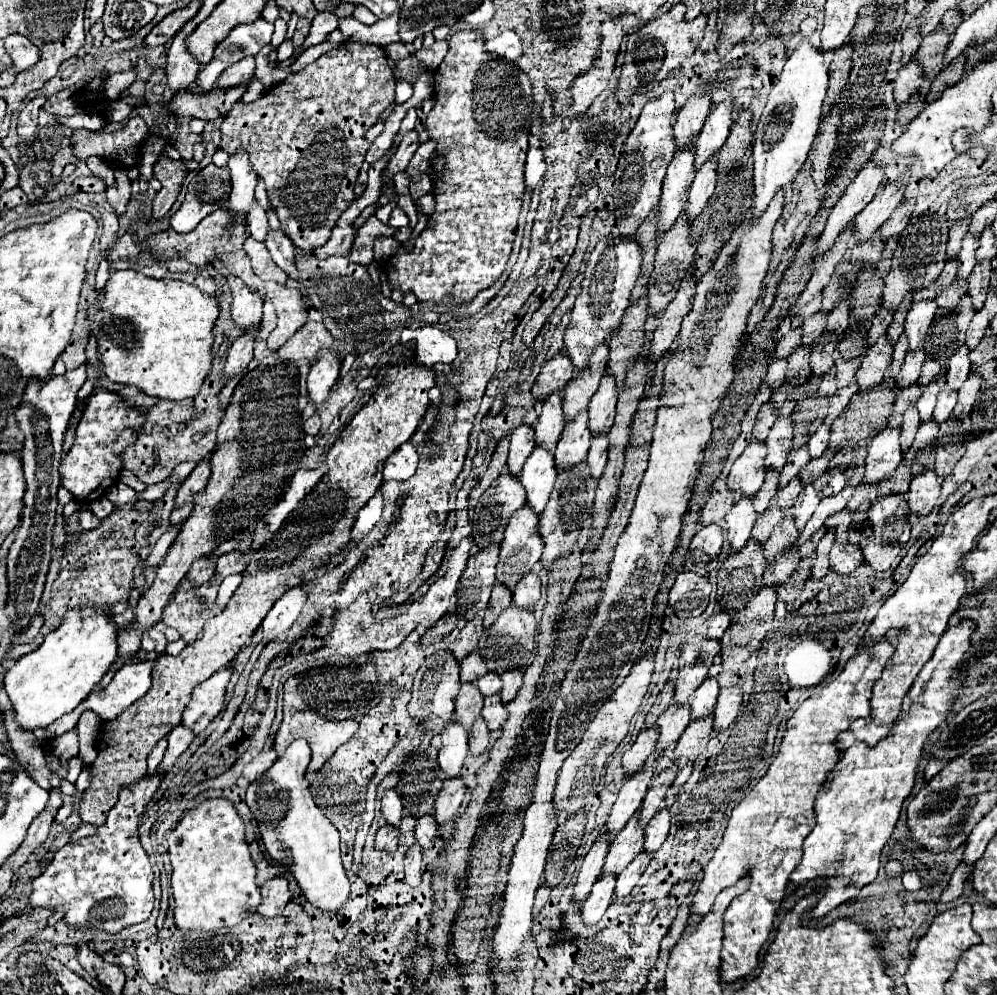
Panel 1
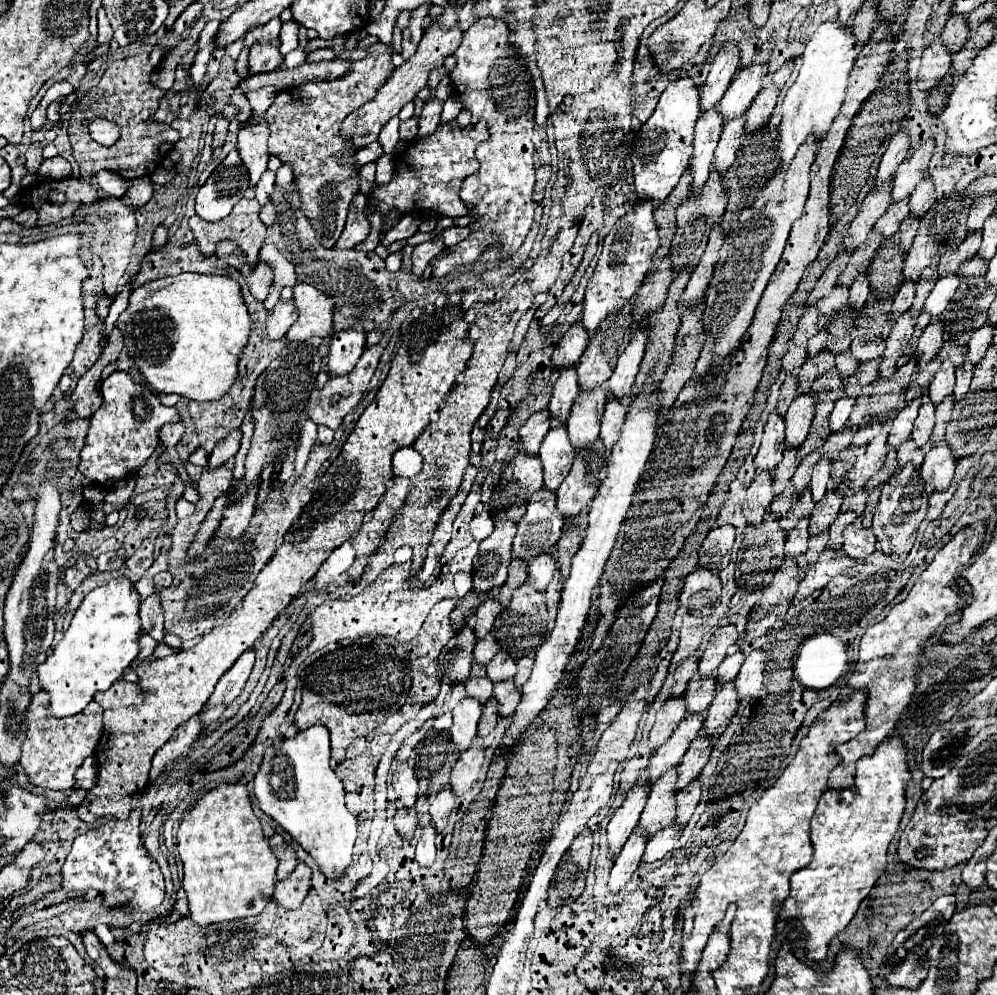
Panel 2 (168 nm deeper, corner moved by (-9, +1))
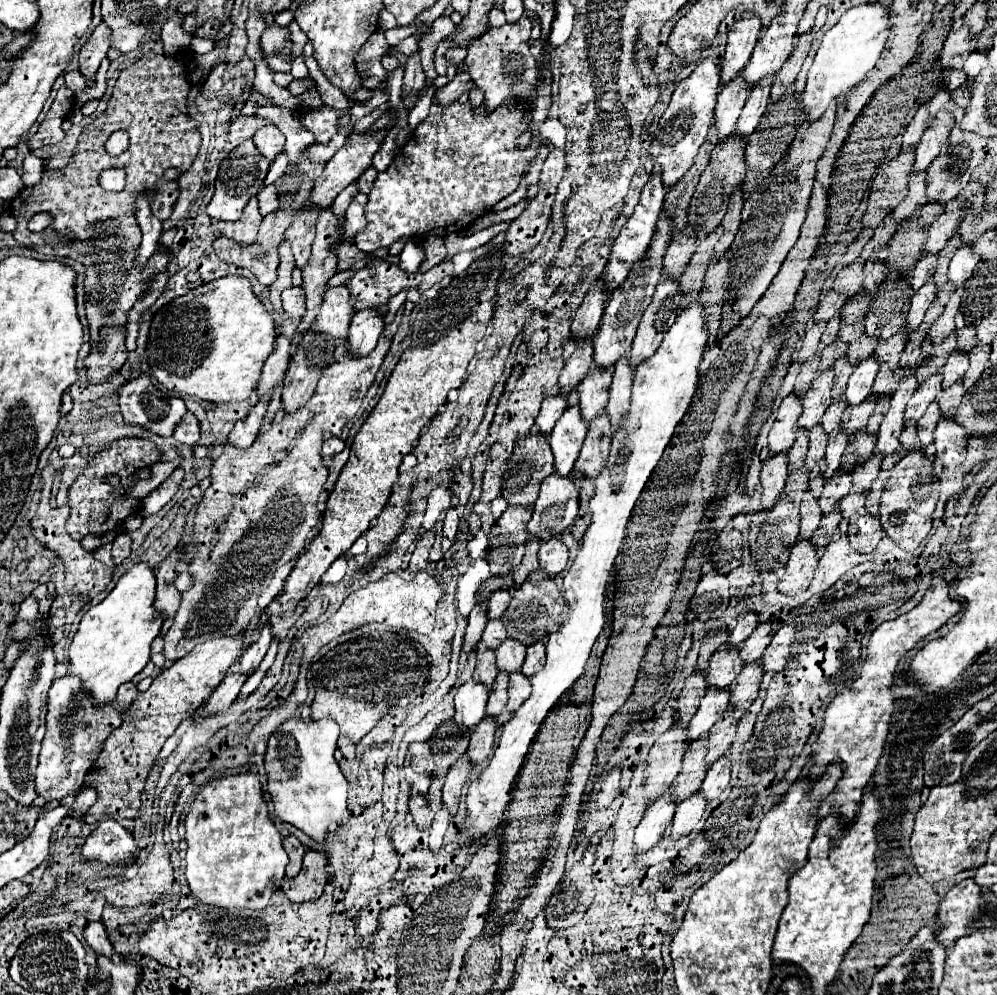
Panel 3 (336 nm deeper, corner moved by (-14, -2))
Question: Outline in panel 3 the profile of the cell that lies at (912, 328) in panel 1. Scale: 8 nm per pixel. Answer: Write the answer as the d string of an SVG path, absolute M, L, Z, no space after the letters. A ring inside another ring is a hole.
M963 244L955 252L955 256L953 256L951 264L949 264L949 280L953 284L965 284L965 280L973 274L973 268L975 268L977 262L979 262L979 256L975 254L973 246Z

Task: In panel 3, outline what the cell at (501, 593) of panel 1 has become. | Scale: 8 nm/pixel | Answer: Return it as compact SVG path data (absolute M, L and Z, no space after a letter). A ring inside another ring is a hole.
M529 536L527 540L527 550L525 550L525 556L521 560L521 564L513 570L513 578L515 578L515 584L523 584L523 580L539 568L539 560L537 560L537 550L539 550L539 544L541 540L537 540L537 536Z

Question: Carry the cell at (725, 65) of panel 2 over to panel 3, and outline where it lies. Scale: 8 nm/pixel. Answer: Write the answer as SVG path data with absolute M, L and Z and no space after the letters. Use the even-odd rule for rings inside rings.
M743 12L735 18L735 24L729 30L729 42L725 56L721 60L721 86L733 80L747 64L761 30L761 18L753 12Z

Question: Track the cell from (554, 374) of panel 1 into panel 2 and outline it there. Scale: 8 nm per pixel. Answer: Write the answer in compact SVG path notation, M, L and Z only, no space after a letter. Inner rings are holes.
M572 325L552 353L552 367L562 371L566 369L566 365L576 365L586 345L588 345L588 333L580 325Z

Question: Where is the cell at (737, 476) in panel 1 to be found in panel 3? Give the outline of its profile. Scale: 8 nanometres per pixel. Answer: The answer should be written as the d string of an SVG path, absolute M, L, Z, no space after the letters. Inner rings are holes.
M789 394L781 402L777 410L777 422L769 432L769 450L773 454L785 452L787 448L793 446L795 432L797 432L797 418L801 416L801 412L803 412L801 400L795 394Z

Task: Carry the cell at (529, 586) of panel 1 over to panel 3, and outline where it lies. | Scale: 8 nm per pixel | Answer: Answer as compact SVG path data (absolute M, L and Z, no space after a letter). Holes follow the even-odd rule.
M557 538L543 542L539 548L539 568L545 570L549 576L557 576L561 570L565 570L567 558L569 548Z

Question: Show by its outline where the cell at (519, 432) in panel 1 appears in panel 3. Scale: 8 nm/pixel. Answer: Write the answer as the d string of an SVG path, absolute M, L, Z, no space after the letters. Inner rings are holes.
M551 396L547 400L543 400L543 406L541 406L541 412L535 420L535 430L543 432L545 436L549 436L551 428L555 426L555 422L559 420L559 416L565 412L567 408L567 400L563 396Z

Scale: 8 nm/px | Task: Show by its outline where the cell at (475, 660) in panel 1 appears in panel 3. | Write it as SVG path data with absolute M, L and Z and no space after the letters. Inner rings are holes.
M489 620L487 626L485 626L485 630L483 630L483 638L481 638L483 644L487 648L495 650L505 638L507 638L507 630L505 630L503 620Z

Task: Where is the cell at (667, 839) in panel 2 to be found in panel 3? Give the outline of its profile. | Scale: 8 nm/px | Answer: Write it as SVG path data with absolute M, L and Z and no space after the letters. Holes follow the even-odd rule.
M699 790L695 794L691 794L687 800L683 800L675 810L675 818L671 824L671 836L673 838L687 836L697 826L699 818L705 812L705 806L707 806L707 800L703 800L703 796L699 796Z

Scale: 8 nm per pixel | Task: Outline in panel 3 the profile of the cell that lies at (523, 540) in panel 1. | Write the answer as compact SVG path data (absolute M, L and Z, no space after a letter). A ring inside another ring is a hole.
M553 472L543 480L539 498L533 506L533 518L527 530L539 536L543 542L561 534L569 524L573 524L579 508L579 490L571 476L557 476Z

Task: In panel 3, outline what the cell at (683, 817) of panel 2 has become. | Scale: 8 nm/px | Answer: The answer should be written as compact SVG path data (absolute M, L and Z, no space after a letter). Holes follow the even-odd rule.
M721 756L717 762L711 764L711 770L707 772L707 778L703 780L701 786L701 794L705 796L705 800L713 800L717 798L731 780L731 758L729 756Z

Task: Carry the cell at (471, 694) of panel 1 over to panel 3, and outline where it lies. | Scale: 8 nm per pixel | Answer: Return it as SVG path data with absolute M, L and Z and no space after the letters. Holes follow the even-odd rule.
M483 650L477 652L477 666L475 666L475 678L479 682L483 682L485 686L491 686L495 676L497 676L499 668L495 664L495 650Z

